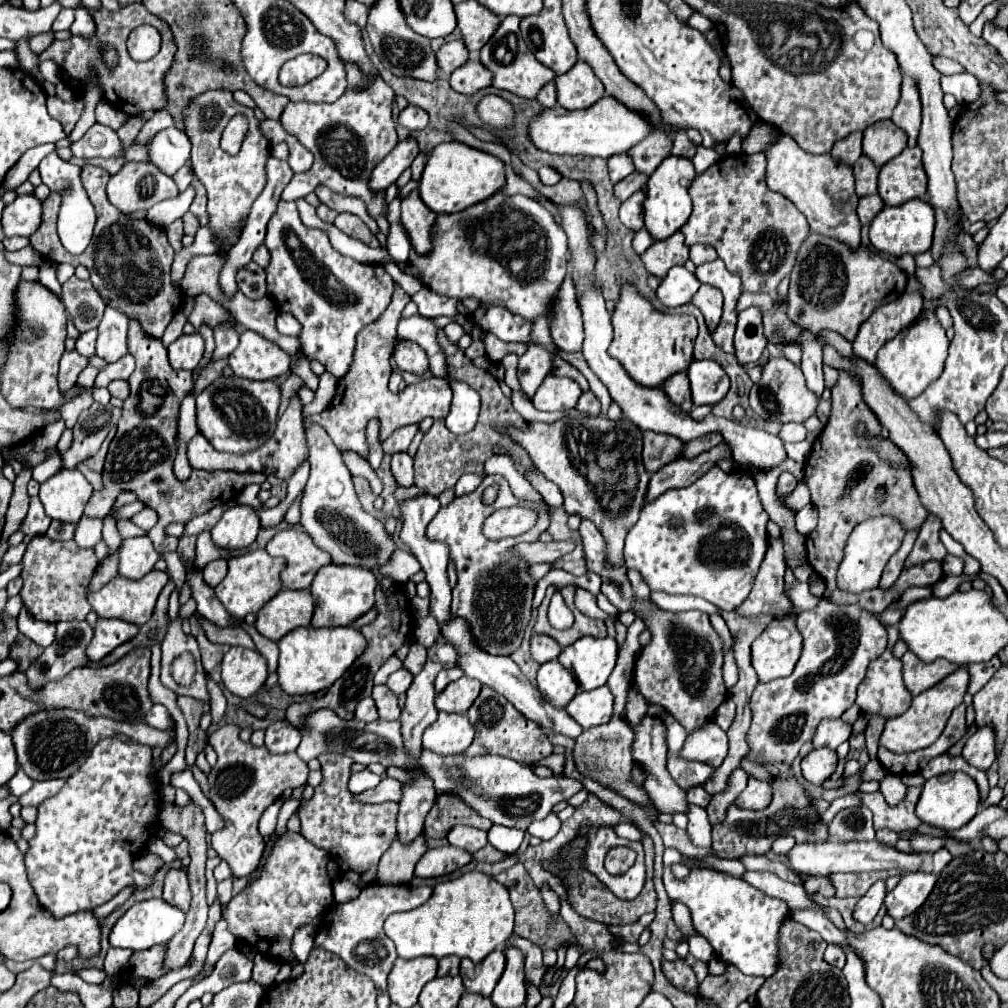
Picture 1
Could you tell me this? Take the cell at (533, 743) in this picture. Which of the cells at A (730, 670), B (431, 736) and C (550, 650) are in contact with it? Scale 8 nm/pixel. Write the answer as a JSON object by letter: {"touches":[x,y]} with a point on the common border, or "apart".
{"A":"apart","B":{"touches":[473,728]},"C":"apart"}

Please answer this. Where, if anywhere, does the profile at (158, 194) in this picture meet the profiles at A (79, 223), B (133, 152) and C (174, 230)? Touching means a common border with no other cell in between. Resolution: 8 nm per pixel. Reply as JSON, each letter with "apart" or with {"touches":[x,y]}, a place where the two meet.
{"A":"apart","B":{"touches":[137,161]},"C":"apart"}

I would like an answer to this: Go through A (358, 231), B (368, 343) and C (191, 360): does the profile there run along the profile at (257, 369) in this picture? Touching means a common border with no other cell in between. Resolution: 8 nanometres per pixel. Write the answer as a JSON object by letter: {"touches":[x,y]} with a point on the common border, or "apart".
{"A":"apart","B":"apart","C":"apart"}

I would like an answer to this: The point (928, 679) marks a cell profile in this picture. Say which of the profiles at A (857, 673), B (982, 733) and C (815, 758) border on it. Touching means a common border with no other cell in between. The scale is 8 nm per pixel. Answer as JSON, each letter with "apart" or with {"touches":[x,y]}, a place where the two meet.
{"A":"apart","B":"apart","C":"apart"}

